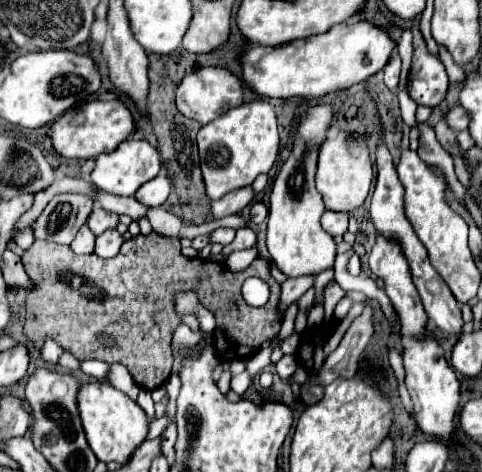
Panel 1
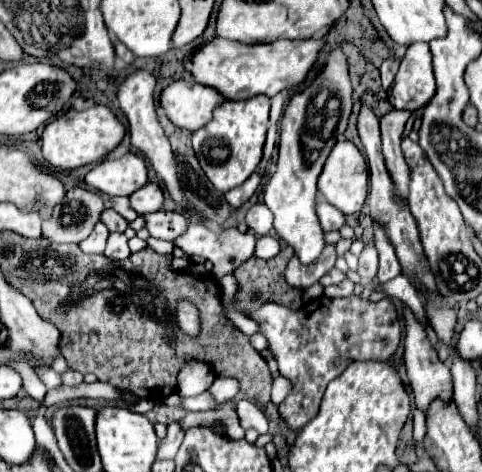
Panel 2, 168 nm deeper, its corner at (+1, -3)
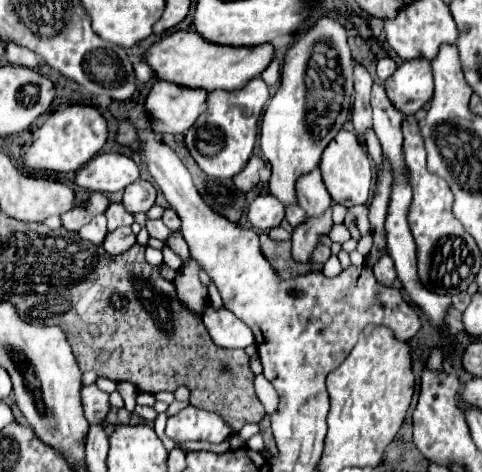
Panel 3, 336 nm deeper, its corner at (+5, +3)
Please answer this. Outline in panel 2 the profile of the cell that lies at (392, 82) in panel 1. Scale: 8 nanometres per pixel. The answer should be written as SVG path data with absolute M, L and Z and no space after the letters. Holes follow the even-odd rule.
M384 60L384 64L380 66L380 74L382 74L382 88L388 90L388 86L392 84L396 72L398 72L398 60Z

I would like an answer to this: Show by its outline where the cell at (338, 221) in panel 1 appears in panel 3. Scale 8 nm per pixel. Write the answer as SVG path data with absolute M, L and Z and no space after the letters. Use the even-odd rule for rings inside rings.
M318 170L300 176L300 180L296 182L296 192L298 192L298 204L304 208L308 216L320 216L332 206L332 198Z

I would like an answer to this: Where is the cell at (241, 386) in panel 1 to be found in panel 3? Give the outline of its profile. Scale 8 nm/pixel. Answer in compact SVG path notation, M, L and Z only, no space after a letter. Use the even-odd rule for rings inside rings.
M194 406L170 416L166 424L166 436L172 440L208 440L216 444L228 440L232 434L234 432L218 414L204 412Z

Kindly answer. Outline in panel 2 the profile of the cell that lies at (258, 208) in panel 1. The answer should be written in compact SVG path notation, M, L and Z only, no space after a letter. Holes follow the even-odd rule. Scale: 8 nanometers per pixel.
M264 202L254 204L248 214L246 214L246 224L248 228L258 234L258 236L266 236L268 232L272 232L274 228L274 216L270 212L270 208Z

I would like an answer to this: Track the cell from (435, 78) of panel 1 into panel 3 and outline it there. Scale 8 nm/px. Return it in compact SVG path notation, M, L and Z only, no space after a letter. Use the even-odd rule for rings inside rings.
M404 60L384 82L384 90L396 110L400 110L404 116L416 114L434 92L430 62Z

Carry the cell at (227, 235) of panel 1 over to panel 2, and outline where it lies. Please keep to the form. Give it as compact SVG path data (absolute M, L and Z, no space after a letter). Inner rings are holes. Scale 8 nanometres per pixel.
M192 222L192 224L188 224L186 232L180 234L180 236L174 240L174 246L180 248L186 256L198 254L198 256L208 258L208 260L214 264L212 274L214 274L216 278L222 278L222 276L234 272L242 262L246 262L248 258L252 258L254 248L256 248L256 236L252 234L252 230L240 232L238 228L228 228L228 230L224 230L224 232L212 232L212 230L206 228L204 224Z

